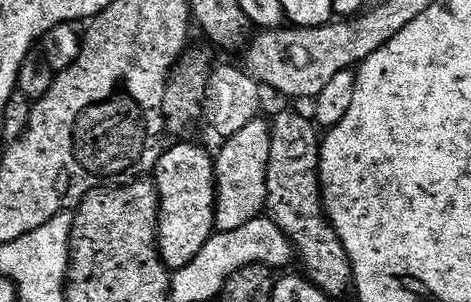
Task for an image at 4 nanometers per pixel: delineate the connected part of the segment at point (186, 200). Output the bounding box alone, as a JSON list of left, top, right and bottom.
[153,143,215,272]

